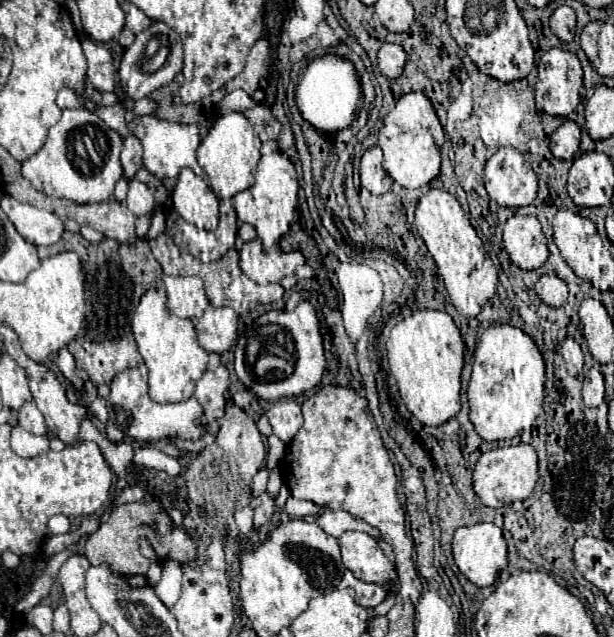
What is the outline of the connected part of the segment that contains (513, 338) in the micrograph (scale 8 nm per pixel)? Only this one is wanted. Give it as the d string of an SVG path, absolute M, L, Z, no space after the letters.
M509 324L489 326L475 350L473 374L467 386L469 418L475 432L485 442L499 442L530 430L535 418L543 412L543 384L545 362L535 342L523 330Z

